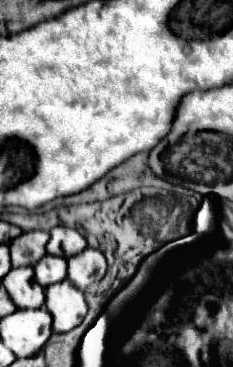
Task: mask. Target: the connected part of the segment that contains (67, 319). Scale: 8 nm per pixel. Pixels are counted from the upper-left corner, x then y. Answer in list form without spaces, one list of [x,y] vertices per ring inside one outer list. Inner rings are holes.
[[[68,279],[46,287],[46,309],[52,315],[52,329],[66,333],[82,323],[88,307],[84,293],[76,289]]]

